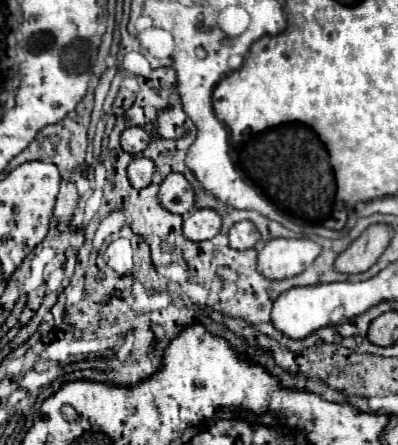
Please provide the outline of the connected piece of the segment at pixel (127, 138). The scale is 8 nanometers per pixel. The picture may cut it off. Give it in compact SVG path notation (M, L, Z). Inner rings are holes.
M137 126L135 128L125 128L123 134L121 134L121 148L127 154L135 156L135 154L139 154L139 152L143 152L147 148L149 140L151 138L143 128L137 128Z

